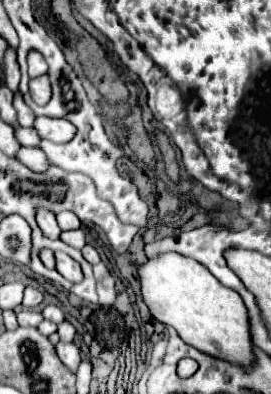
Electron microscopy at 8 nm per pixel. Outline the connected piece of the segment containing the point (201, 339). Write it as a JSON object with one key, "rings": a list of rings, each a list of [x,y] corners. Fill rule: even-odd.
{"rings":[[[161,253],[139,265],[137,273],[141,295],[151,315],[159,323],[173,327],[185,343],[239,365],[249,365],[253,361],[253,343],[243,299],[237,291],[221,285],[205,265],[181,253]]]}

